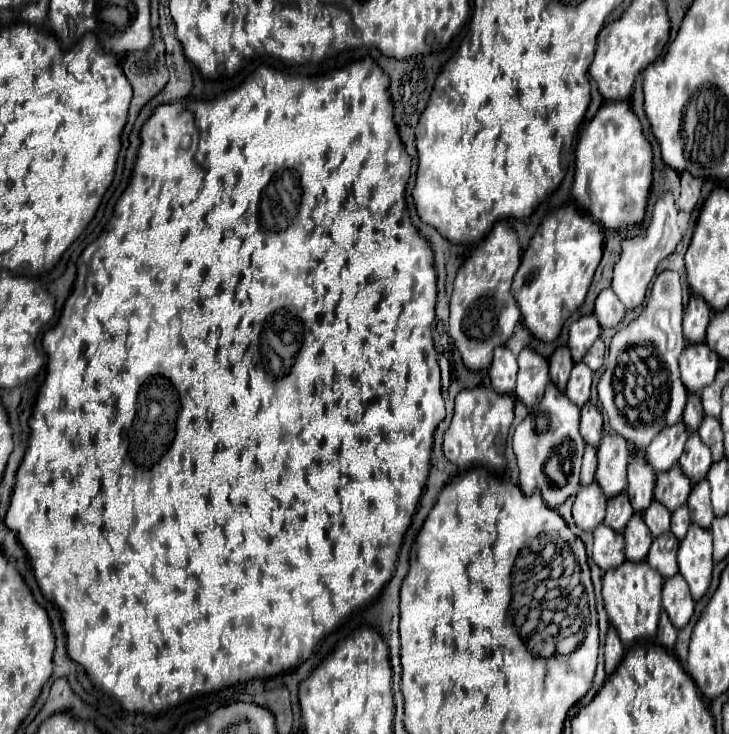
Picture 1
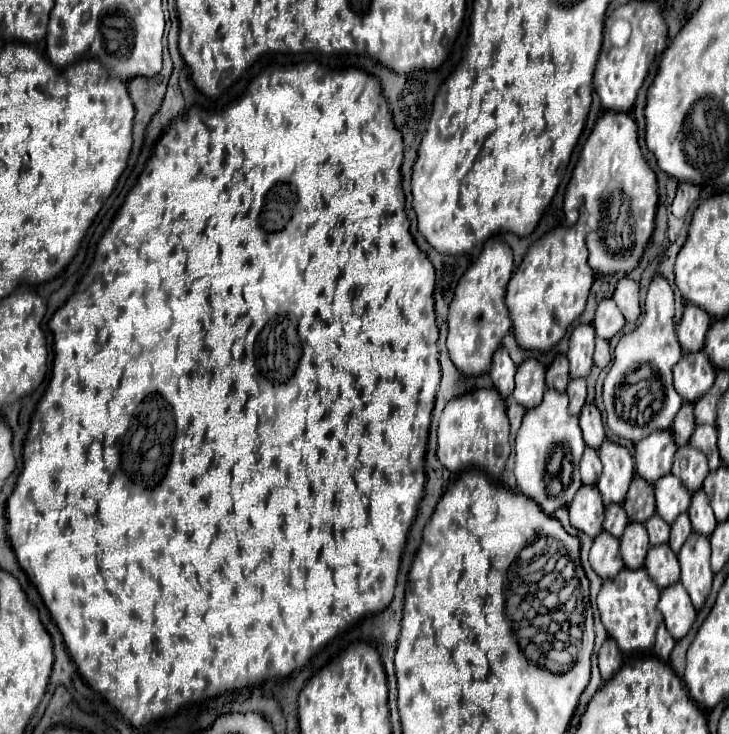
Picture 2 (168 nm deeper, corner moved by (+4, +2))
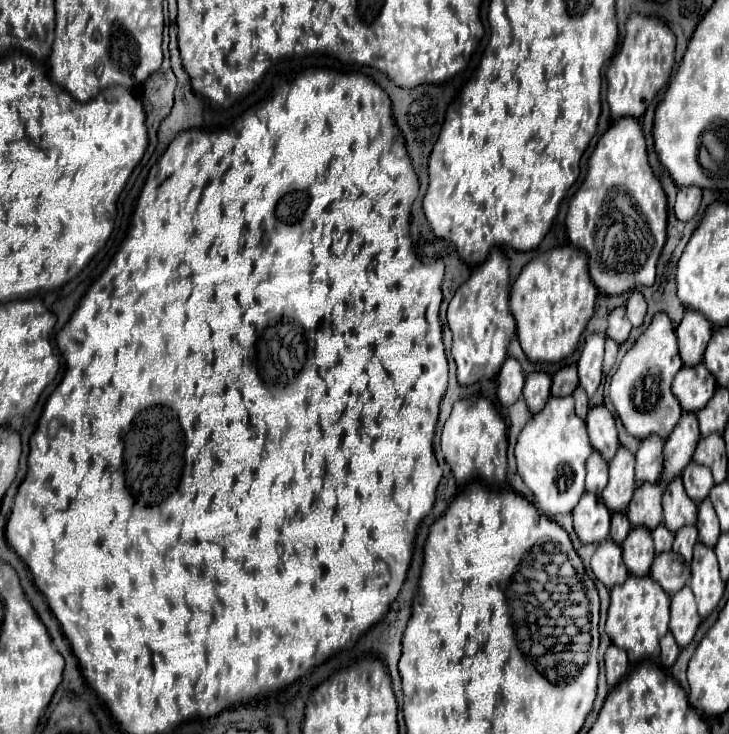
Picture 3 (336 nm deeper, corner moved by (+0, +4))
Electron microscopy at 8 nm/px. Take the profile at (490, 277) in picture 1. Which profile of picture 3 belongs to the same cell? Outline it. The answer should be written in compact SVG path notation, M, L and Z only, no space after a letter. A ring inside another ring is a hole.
M494 247L488 259L478 265L470 279L456 291L448 307L448 325L454 333L452 357L458 365L458 383L472 385L480 379L494 379L506 361L508 343L516 333L516 319L508 309L510 271L508 259Z

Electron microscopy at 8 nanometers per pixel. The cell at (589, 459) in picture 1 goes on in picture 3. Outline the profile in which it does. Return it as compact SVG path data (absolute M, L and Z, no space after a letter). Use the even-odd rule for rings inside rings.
M596 451L590 455L586 463L586 491L600 493L608 483L608 463Z

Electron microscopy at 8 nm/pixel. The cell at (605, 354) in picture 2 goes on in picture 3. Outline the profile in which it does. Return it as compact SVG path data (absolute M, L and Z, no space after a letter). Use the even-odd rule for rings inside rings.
M606 337L606 353L604 353L604 367L606 367L606 371L610 371L614 367L616 357L618 357L618 347L620 345L614 339Z

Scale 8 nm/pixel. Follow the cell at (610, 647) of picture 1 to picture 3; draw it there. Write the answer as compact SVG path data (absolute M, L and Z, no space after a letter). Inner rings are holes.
M610 645L606 651L606 677L608 685L616 687L628 673L628 655L622 647Z

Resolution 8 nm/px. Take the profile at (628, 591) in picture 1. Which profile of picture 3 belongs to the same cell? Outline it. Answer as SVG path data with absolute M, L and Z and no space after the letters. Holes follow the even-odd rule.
M630 575L622 587L614 587L610 591L610 609L606 621L606 633L610 635L612 643L624 647L628 653L630 663L638 663L642 659L658 657L660 655L660 639L668 633L670 621L670 597L650 579Z

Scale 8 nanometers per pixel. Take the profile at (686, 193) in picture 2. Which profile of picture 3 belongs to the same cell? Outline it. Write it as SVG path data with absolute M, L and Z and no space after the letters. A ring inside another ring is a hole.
M682 187L678 191L676 205L674 205L676 217L680 221L690 221L698 213L700 201L702 201L702 189L700 187Z

